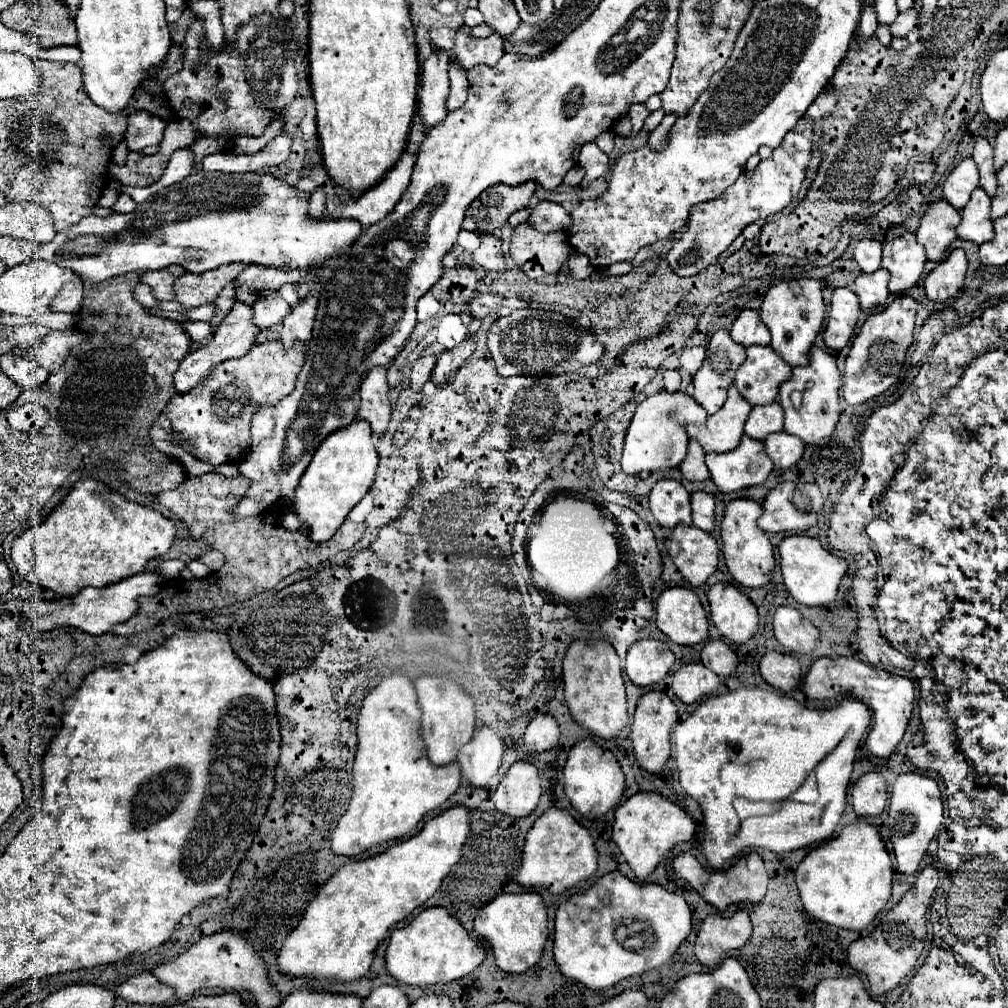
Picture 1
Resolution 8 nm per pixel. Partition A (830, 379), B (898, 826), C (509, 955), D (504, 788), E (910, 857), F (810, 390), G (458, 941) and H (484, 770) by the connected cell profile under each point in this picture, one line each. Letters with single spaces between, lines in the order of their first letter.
A F
B E
C
D
G
H

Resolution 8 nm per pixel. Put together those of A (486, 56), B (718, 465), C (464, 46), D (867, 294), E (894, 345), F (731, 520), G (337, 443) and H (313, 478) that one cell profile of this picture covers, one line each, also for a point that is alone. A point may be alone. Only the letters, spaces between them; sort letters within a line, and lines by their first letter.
A C
B
D
E
F
G H

